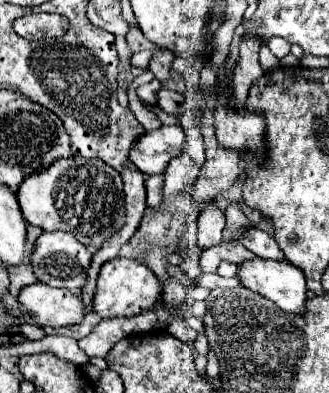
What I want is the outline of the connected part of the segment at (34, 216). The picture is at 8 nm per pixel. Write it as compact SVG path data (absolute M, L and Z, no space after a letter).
M60 158L36 176L28 176L16 192L22 216L28 224L46 232L72 232L84 246L92 248L100 248L124 226L124 196L120 172L98 158Z

